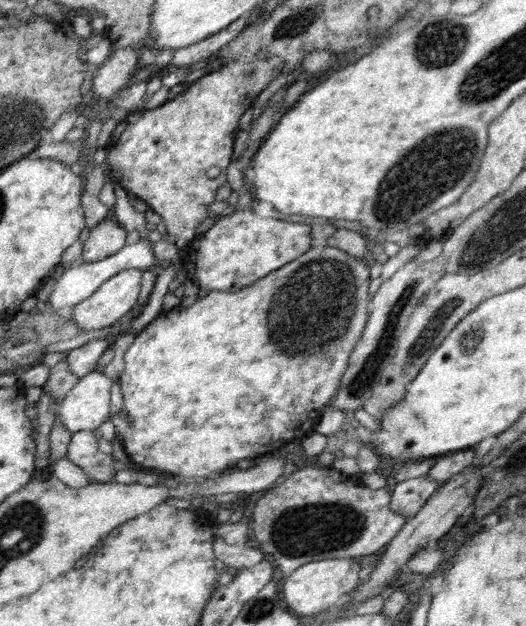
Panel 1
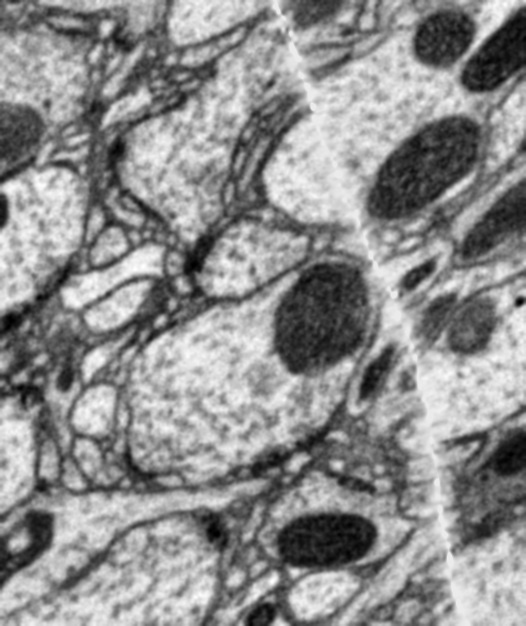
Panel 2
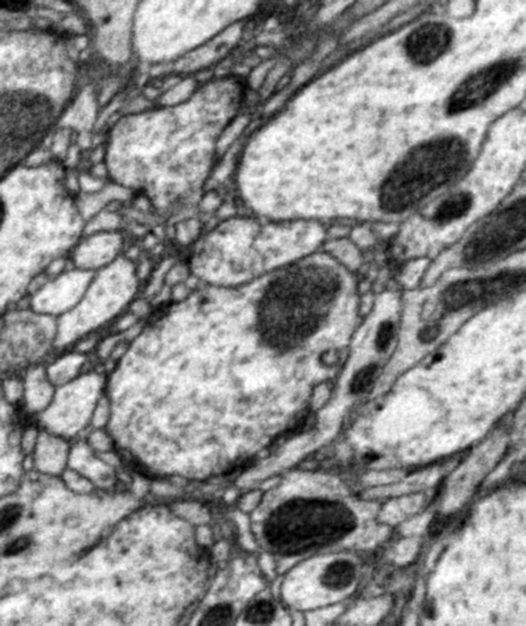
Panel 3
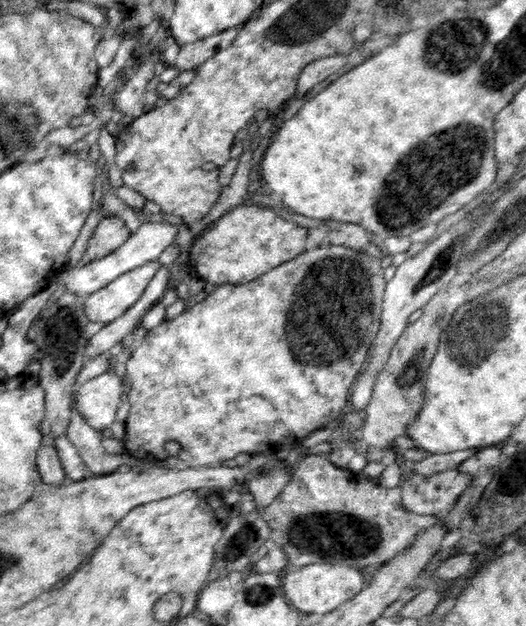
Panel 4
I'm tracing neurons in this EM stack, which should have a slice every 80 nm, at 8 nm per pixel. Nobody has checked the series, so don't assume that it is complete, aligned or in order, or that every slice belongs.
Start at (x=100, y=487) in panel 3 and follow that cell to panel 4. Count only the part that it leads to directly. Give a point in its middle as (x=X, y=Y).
(x=98, y=462)

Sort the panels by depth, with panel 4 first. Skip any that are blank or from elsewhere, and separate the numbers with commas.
4, 2, 1, 3

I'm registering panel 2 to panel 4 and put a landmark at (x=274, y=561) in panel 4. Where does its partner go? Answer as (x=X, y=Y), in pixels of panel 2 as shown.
(x=274, y=578)

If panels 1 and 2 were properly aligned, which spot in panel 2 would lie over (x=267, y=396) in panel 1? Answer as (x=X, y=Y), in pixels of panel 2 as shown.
(x=269, y=404)

